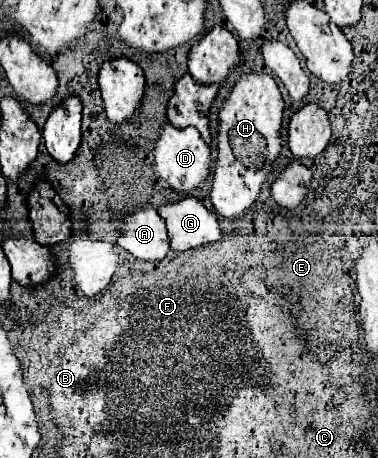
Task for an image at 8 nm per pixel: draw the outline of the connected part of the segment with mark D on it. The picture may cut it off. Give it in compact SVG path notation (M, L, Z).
M167 124L161 130L161 138L155 144L155 166L163 180L171 184L173 190L181 194L199 194L205 180L211 174L211 148L203 142L199 130L195 128L183 128L177 130L171 124Z

